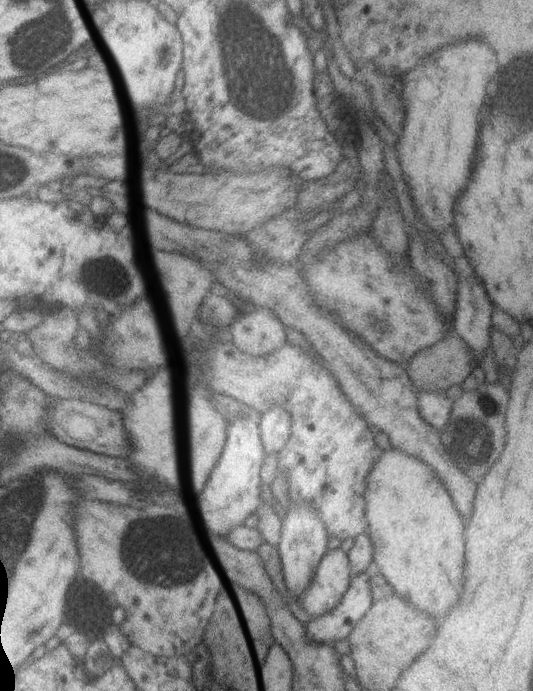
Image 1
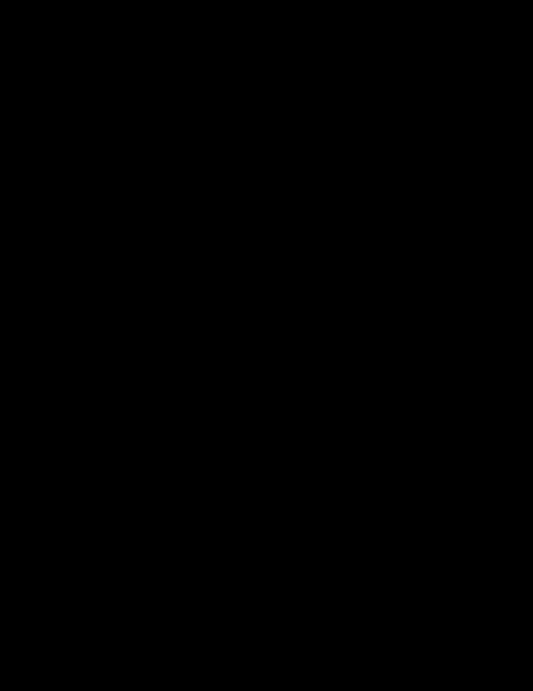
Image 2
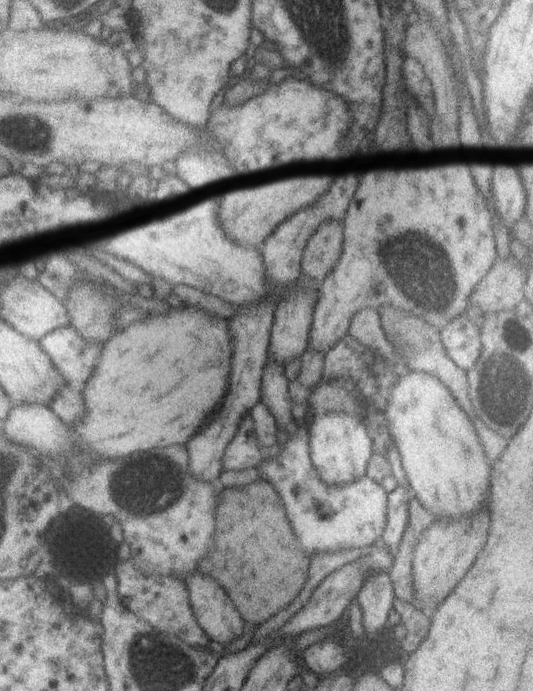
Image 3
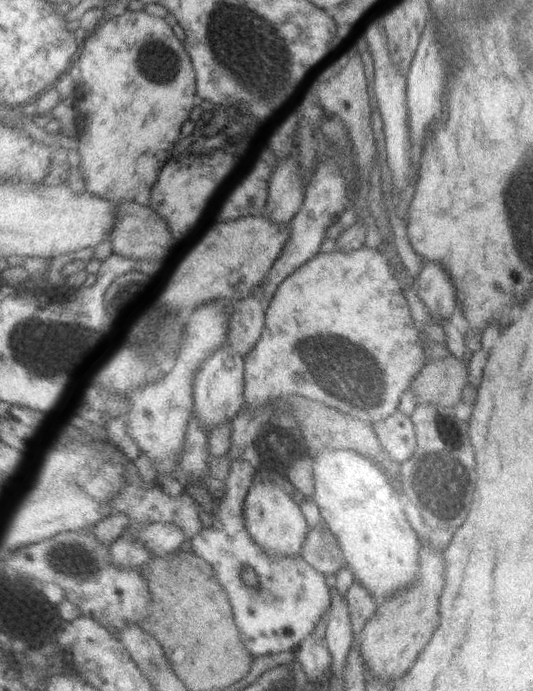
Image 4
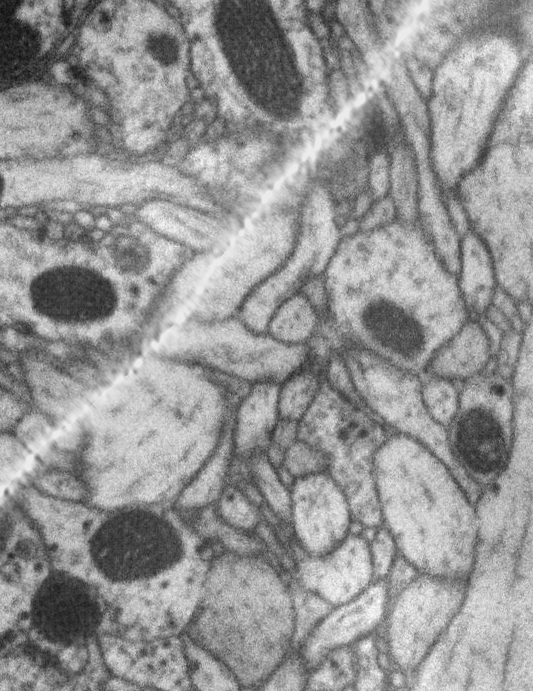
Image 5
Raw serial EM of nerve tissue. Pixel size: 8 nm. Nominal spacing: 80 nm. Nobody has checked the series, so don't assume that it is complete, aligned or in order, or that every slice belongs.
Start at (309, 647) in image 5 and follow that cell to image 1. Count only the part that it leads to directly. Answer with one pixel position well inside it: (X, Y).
(336, 625)

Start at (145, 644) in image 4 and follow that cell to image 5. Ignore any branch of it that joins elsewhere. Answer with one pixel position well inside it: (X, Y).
(219, 685)

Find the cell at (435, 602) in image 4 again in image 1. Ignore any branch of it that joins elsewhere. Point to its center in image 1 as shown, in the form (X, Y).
(389, 638)

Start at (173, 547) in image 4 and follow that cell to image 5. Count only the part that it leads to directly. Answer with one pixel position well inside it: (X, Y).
(234, 508)

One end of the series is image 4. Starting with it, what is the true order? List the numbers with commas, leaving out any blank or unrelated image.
4, 3, 5, 1

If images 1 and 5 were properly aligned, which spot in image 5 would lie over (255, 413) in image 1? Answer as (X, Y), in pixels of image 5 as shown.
(269, 396)

